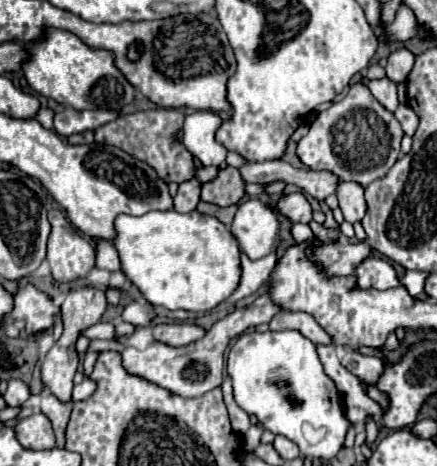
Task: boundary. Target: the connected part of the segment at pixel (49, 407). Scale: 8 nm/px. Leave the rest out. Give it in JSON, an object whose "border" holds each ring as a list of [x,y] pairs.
{"border":[[[42,393],[42,395],[32,395],[28,399],[28,405],[40,409],[50,419],[54,435],[56,435],[56,447],[62,449],[64,447],[64,431],[66,431],[66,425],[68,425],[72,403],[62,403],[54,395]]]}

